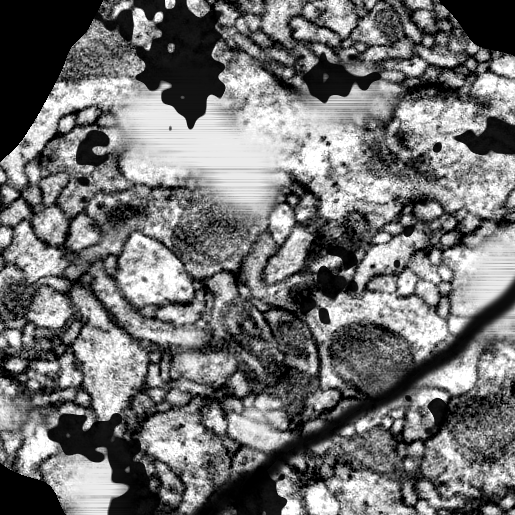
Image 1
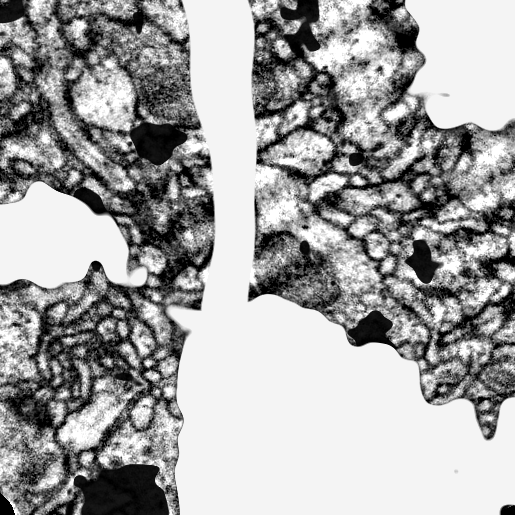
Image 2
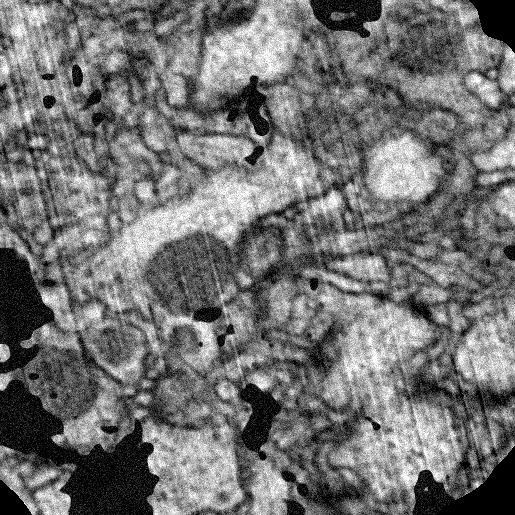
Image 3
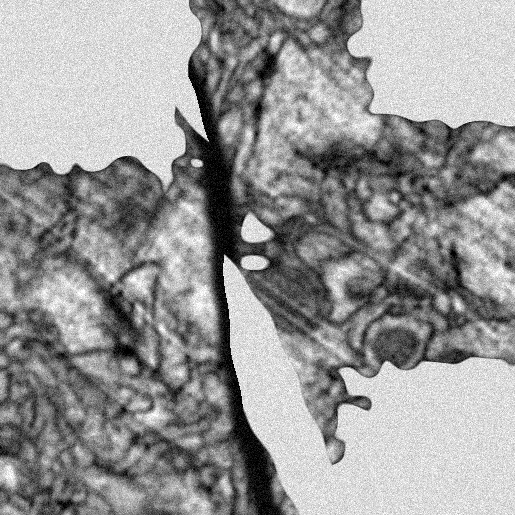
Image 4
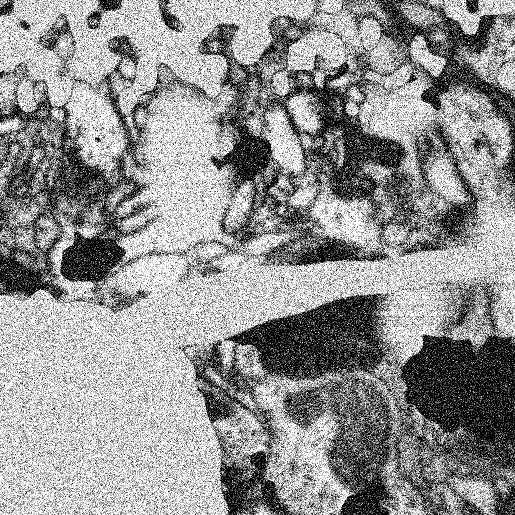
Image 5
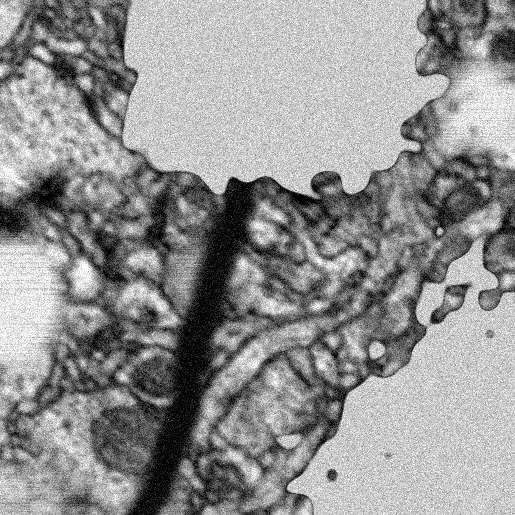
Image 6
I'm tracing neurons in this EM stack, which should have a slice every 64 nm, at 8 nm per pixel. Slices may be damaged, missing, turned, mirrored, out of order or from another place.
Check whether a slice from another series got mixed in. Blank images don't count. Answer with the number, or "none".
5

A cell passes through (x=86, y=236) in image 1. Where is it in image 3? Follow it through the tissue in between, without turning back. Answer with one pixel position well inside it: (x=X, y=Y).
(x=437, y=125)

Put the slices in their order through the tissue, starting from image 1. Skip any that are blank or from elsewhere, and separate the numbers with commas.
1, 2, 3, 4, 6

